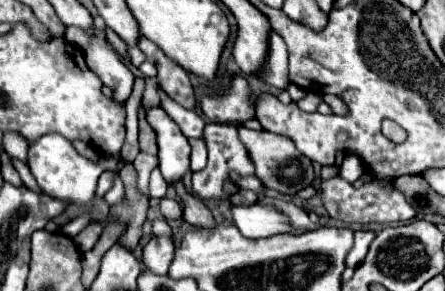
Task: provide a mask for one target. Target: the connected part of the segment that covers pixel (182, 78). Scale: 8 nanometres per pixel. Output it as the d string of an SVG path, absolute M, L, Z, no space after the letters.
M141 36L137 42L139 42L139 48L143 50L143 54L147 56L147 60L151 60L157 66L157 70L159 70L159 74L157 74L159 86L177 104L181 104L183 108L193 110L195 108L195 94L193 94L187 72L181 66L177 66L177 62L173 62L169 56L165 56L165 52L157 44L147 40L145 36Z

